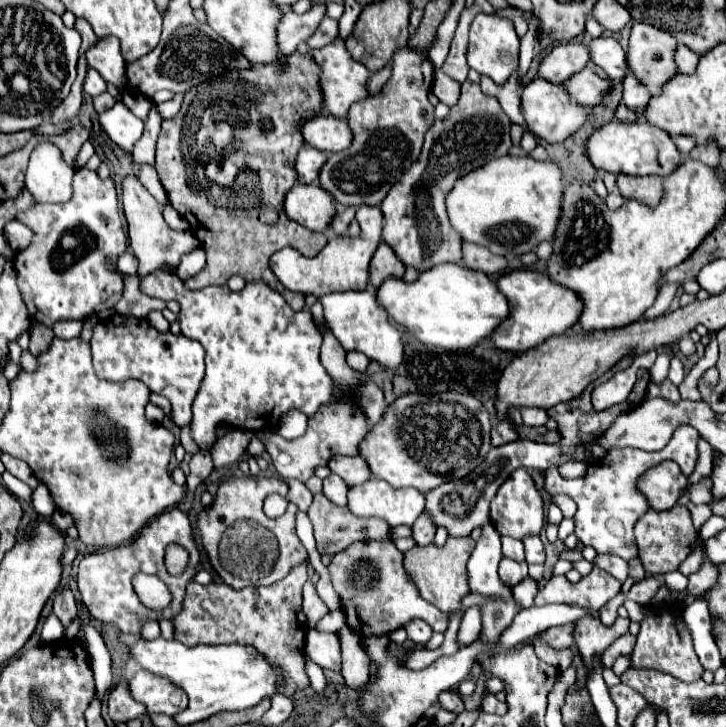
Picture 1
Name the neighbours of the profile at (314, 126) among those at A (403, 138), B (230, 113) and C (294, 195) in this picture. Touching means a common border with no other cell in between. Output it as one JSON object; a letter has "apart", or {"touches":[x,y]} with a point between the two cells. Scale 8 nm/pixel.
{"A":{"touches":[350,141]},"B":{"touches":[301,126]},"C":"apart"}

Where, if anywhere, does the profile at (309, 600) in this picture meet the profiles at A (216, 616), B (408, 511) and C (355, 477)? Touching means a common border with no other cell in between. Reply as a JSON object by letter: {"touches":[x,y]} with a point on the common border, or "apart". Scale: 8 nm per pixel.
{"A":{"touches":[301,604]},"B":"apart","C":"apart"}

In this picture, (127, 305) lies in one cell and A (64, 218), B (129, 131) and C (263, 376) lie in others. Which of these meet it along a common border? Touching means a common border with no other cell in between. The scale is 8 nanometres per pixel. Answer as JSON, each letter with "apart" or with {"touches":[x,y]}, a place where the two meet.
{"A":{"touches":[122,292]},"B":"apart","C":{"touches":[147,294]}}

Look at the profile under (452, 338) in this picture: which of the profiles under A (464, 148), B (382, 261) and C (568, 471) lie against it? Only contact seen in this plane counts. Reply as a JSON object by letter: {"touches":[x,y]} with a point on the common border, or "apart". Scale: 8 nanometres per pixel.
{"A":{"touches":[439,265]},"B":{"touches":[386,277]},"C":"apart"}

